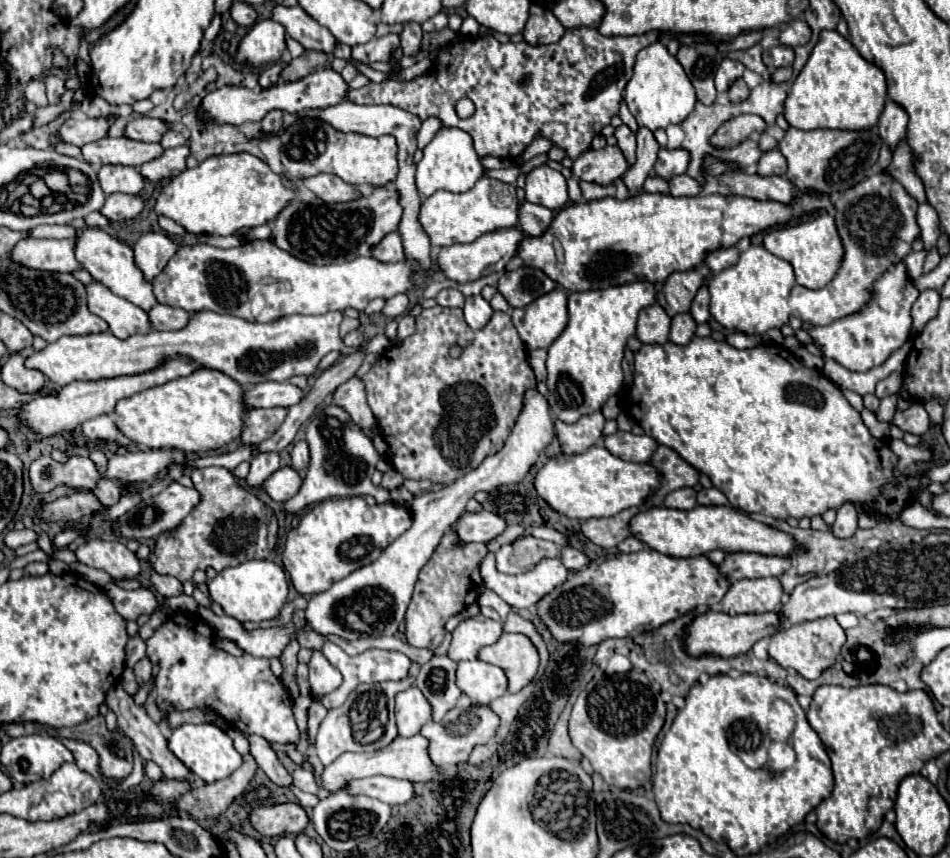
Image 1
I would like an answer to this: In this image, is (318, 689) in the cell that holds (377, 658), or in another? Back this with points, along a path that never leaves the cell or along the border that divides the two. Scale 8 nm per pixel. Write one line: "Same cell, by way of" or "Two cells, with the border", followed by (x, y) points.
Two cells, with the border (319, 699), (322, 695), (335, 691), (343, 683), (342, 673), (340, 673), (339, 669), (330, 665), (328, 659), (324, 657), (322, 650)

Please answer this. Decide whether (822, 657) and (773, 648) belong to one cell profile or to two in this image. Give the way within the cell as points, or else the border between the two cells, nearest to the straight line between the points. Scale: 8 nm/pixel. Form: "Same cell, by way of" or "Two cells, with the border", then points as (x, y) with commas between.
Same cell, by way of (816, 663)

